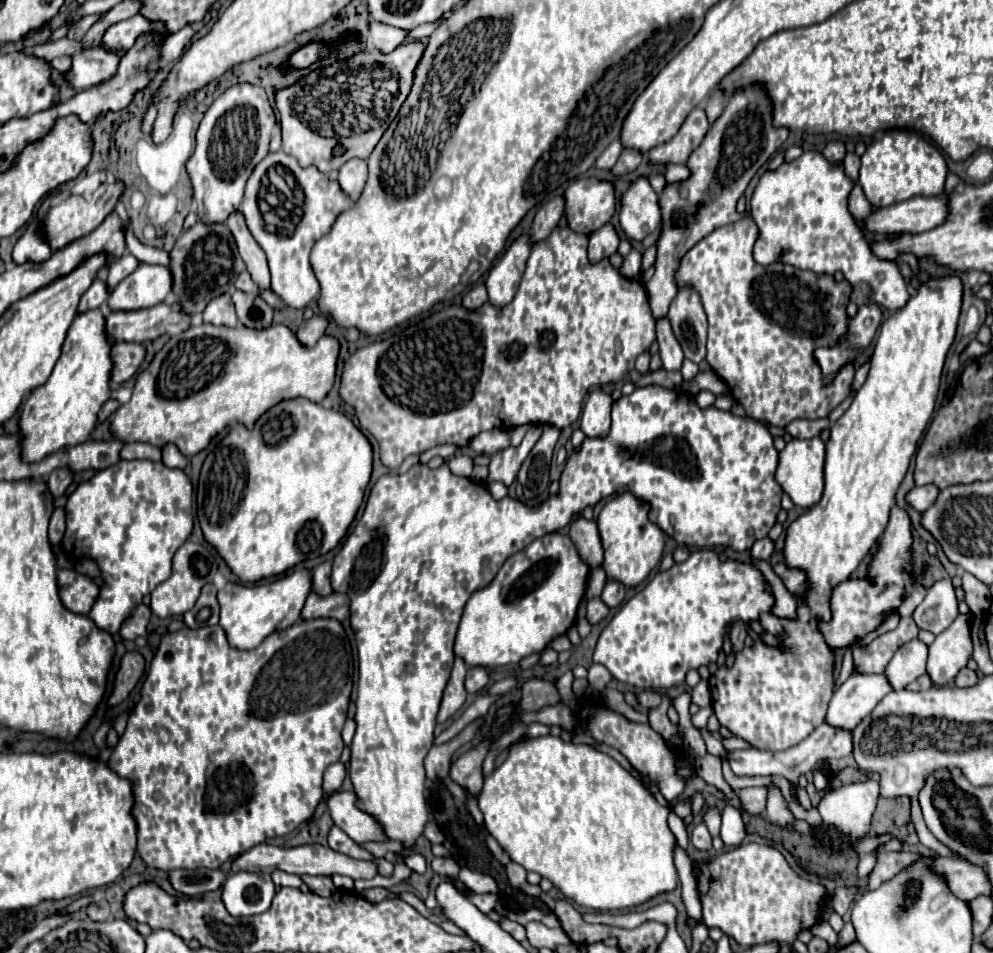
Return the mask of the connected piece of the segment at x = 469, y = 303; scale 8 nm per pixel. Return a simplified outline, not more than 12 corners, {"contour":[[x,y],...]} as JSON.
{"contour":[[483,282],[475,284],[463,294],[467,310],[483,306],[487,302],[487,290]]}

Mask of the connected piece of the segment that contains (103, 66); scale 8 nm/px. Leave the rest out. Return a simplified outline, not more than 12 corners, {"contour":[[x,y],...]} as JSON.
{"contour":[[83,50],[63,74],[71,88],[113,76],[119,56]]}

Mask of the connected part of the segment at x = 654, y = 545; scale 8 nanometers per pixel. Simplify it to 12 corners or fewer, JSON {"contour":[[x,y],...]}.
{"contour":[[625,492],[597,526],[607,580],[637,586],[661,562],[665,532]]}

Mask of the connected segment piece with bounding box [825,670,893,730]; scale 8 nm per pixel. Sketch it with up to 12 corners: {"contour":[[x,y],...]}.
{"contour":[[853,670],[825,720],[853,730],[891,690],[885,674]]}

